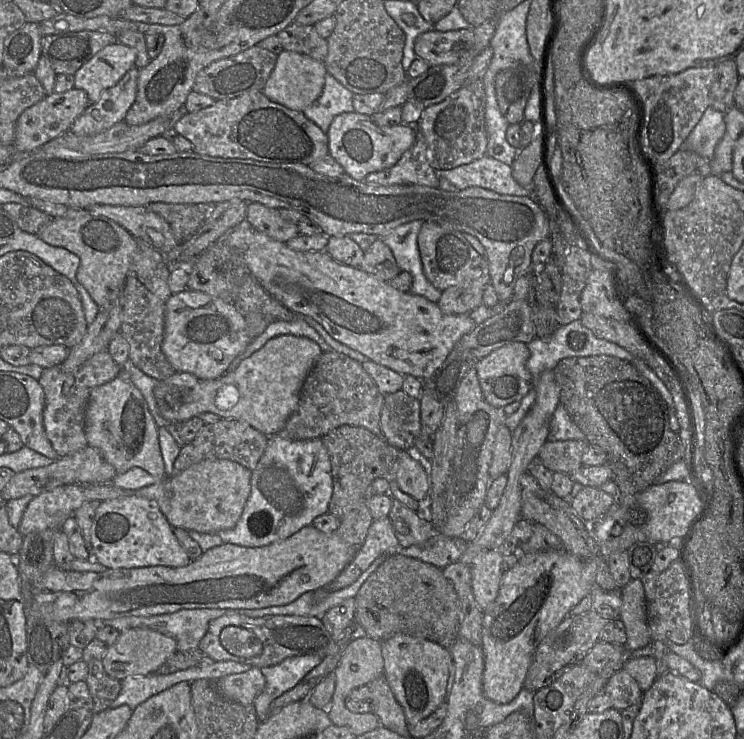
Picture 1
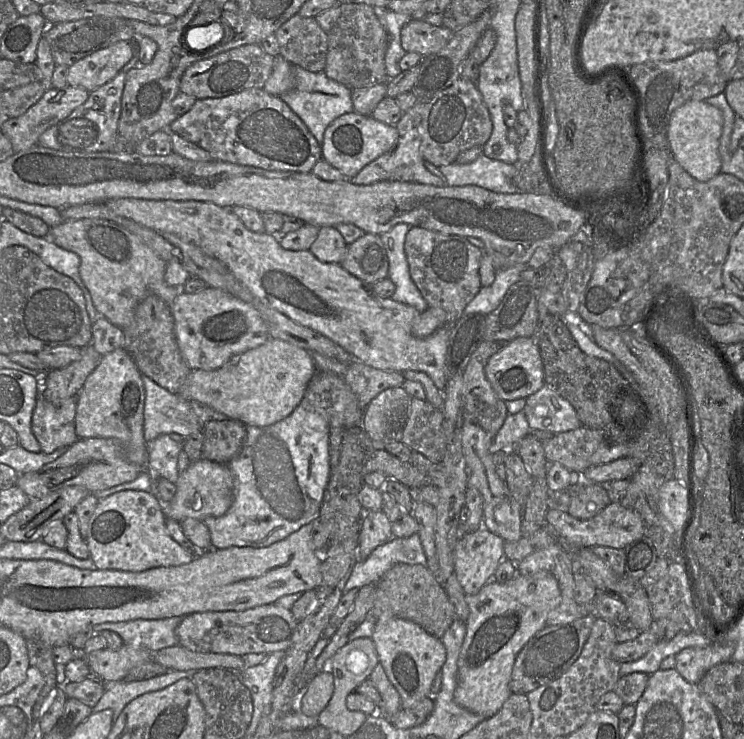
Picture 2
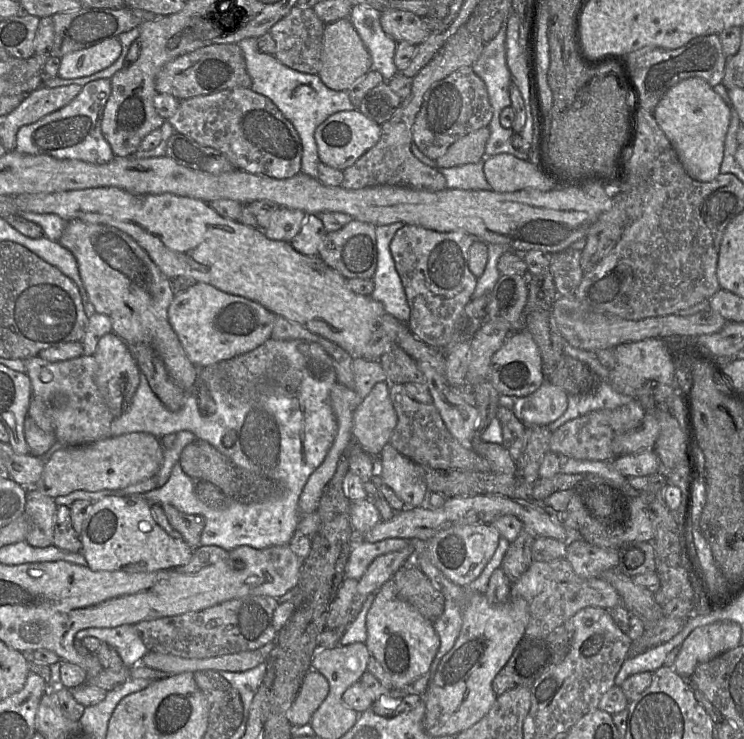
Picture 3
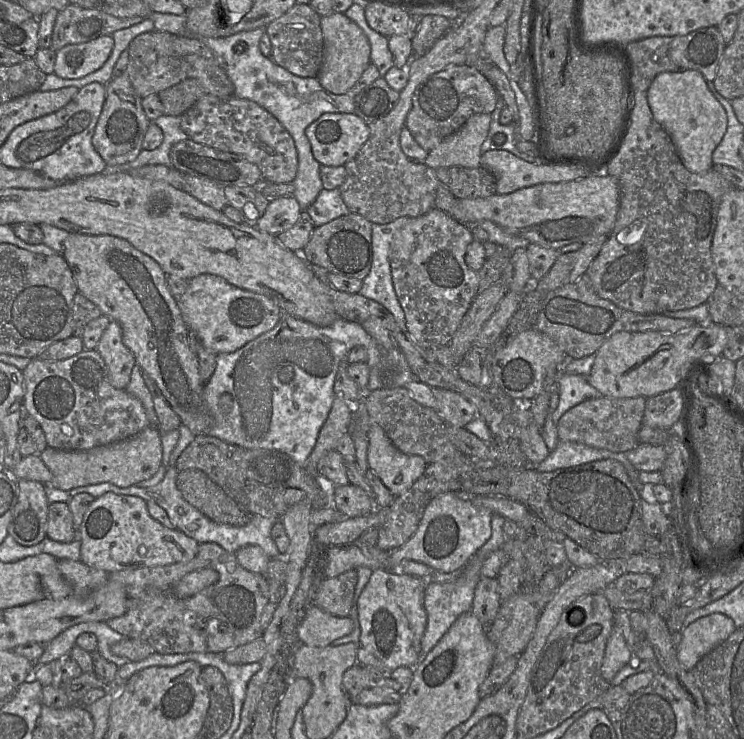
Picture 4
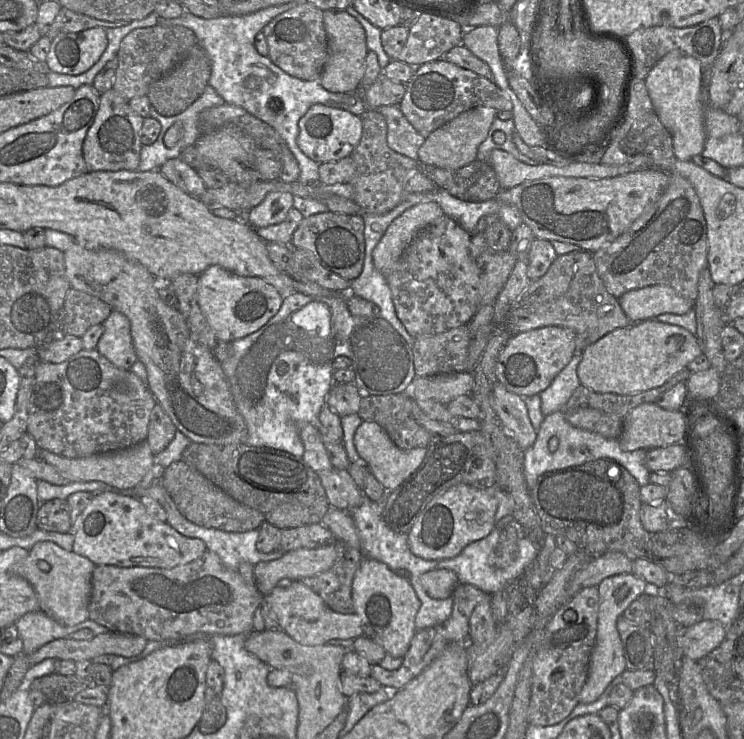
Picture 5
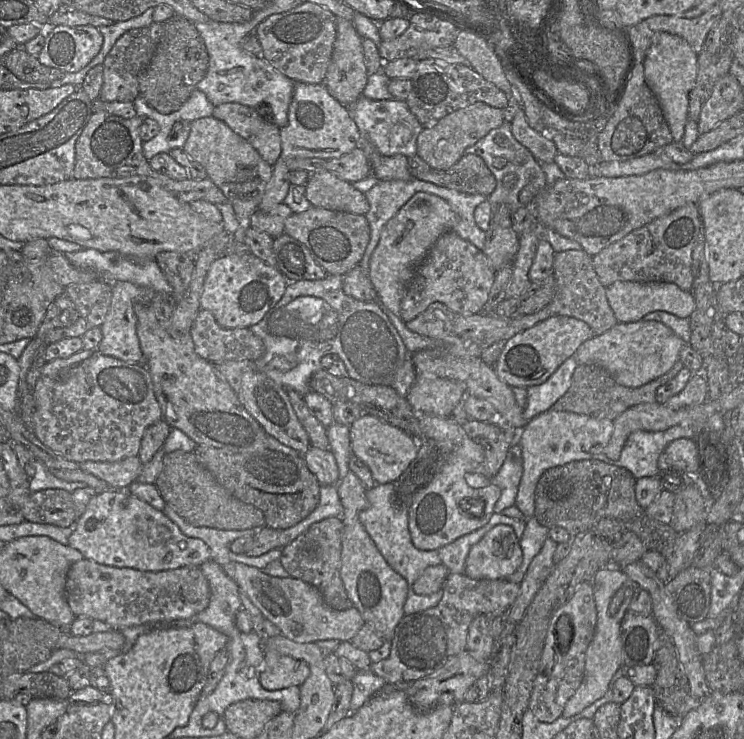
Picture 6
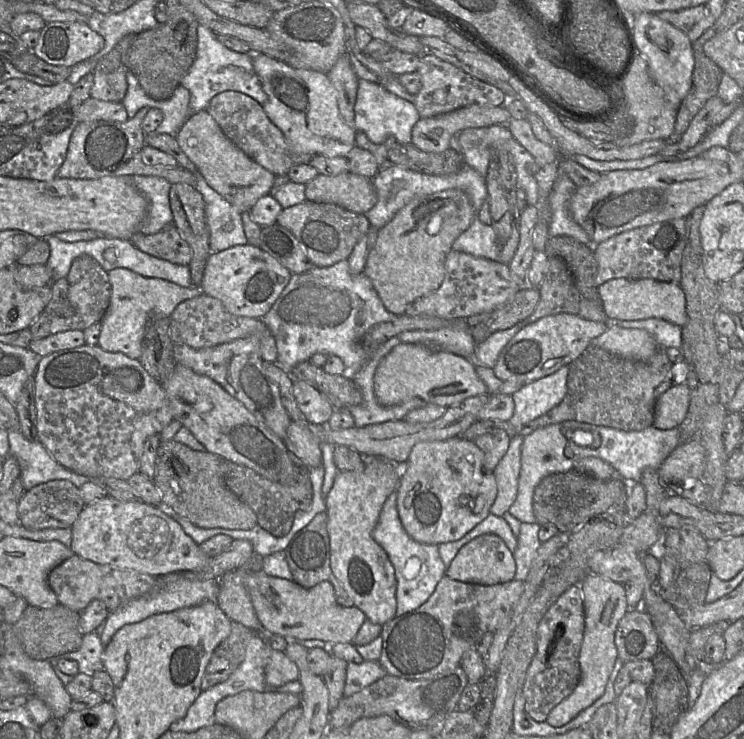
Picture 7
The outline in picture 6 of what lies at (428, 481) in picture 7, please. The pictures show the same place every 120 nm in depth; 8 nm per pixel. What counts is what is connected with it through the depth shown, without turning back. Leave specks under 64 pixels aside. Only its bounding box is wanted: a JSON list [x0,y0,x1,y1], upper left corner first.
[408,415,500,550]

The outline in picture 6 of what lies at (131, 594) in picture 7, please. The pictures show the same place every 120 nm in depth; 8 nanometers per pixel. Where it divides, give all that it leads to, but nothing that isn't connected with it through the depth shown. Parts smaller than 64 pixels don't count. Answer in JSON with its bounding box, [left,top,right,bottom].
[65,559,211,631]

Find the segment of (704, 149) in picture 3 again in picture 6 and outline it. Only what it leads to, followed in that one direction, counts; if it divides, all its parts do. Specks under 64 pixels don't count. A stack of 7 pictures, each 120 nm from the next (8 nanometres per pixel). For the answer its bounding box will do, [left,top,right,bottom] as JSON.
[643,33,698,142]

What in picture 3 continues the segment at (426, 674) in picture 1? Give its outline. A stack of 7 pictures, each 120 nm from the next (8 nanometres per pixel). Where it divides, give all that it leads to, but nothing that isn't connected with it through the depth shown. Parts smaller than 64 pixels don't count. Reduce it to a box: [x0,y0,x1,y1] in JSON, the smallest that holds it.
[366,579,440,690]

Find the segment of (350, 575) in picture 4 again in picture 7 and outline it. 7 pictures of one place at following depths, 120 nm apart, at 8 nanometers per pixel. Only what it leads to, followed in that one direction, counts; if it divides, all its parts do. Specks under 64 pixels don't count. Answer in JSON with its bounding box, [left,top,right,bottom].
[284,512,354,607]

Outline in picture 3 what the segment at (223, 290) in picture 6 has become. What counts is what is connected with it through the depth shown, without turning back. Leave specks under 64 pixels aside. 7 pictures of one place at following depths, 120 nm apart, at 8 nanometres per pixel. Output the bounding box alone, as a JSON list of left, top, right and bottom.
[168,282,276,368]

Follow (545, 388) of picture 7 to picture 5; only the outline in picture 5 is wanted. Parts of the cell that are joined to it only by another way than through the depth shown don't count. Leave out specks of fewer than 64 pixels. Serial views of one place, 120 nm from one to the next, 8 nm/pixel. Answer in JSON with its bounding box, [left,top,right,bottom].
[539,354,581,416]

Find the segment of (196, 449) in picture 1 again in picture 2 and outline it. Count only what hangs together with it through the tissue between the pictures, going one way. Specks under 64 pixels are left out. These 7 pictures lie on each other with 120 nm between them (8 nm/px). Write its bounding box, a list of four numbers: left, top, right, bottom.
[202,419,246,464]

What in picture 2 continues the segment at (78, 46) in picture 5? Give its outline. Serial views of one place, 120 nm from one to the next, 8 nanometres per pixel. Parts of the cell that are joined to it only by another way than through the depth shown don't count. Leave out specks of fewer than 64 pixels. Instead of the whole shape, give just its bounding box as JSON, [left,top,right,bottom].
[67,42,131,92]

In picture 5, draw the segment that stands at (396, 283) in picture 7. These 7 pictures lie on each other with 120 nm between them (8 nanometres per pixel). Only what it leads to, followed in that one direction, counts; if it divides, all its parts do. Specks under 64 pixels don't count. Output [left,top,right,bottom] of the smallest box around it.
[372,201,442,277]

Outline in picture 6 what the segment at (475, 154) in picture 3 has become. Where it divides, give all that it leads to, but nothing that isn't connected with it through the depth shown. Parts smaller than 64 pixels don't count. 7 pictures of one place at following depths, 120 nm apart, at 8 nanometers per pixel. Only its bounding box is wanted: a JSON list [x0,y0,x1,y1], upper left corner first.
[417,102,504,170]

